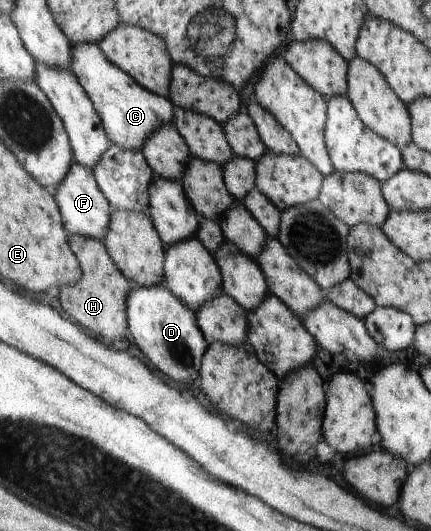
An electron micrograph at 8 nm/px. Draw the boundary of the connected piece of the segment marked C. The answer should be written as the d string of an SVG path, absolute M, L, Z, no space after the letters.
M77 43L72 45L70 68L77 72L77 78L88 96L93 96L105 128L109 128L111 142L124 149L141 150L148 136L161 125L171 123L174 115L173 103L167 98L153 94L141 86L129 73L119 68L104 55L98 43Z

